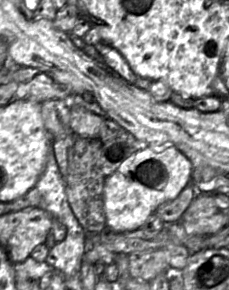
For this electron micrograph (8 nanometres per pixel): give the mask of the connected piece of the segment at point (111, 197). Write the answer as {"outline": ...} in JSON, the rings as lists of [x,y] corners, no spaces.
{"outline":[[[141,145],[105,180],[103,199],[108,230],[126,233],[141,229],[161,204],[174,200],[191,184],[191,175],[190,160],[174,146]]]}

